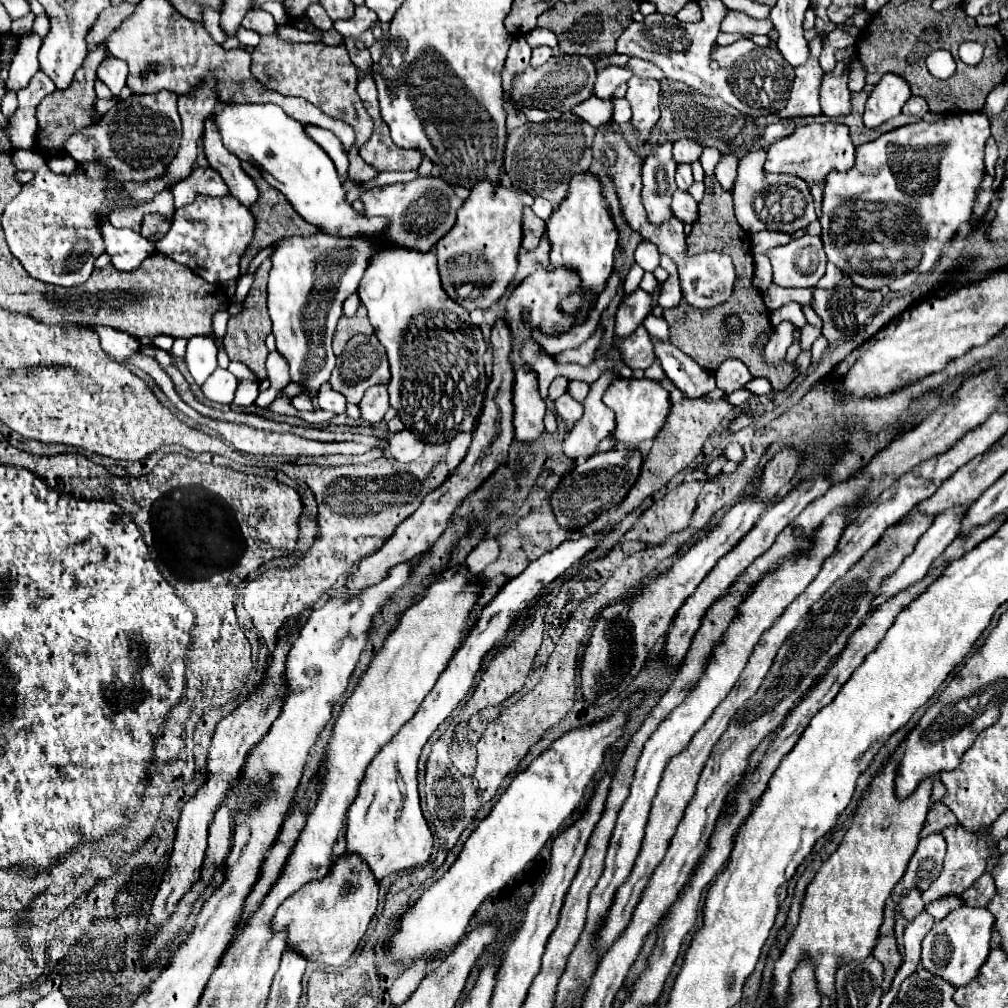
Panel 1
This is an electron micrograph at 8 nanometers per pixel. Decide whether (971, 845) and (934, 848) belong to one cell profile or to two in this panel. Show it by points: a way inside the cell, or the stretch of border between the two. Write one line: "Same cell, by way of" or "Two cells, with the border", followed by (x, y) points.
Two cells, with the border (921, 892), (928, 889), (940, 876), (947, 849), (946, 841), (944, 841), (944, 836), (941, 833)

